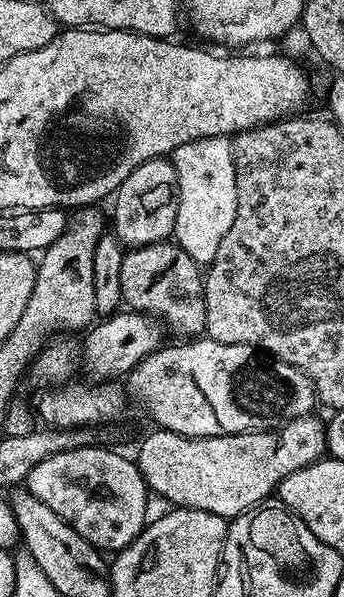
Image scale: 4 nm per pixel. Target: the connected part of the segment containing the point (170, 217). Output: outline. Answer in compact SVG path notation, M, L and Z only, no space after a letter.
M170 157L145 160L119 185L119 189L113 195L115 202L115 222L113 218L113 233L119 237L124 247L148 246L154 242L166 242L174 235L175 221L177 220L177 208L179 207L179 185L177 184L177 168L173 168Z

